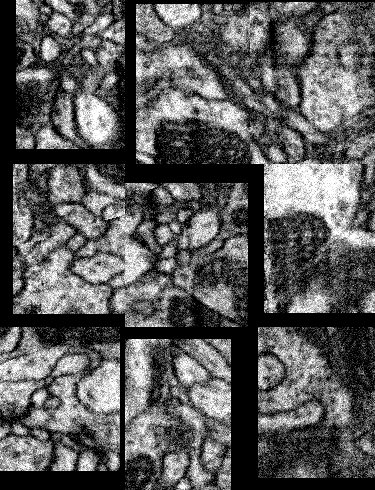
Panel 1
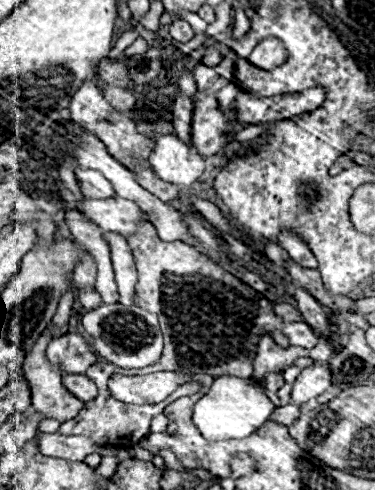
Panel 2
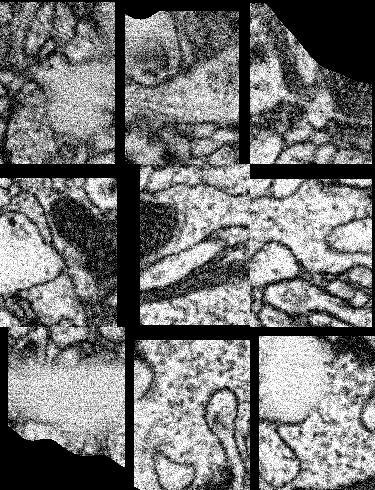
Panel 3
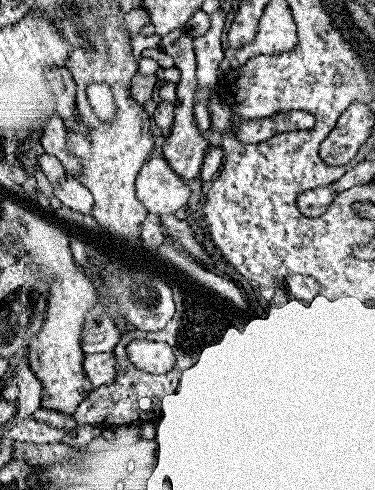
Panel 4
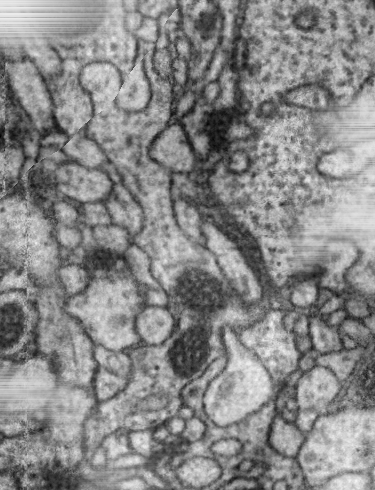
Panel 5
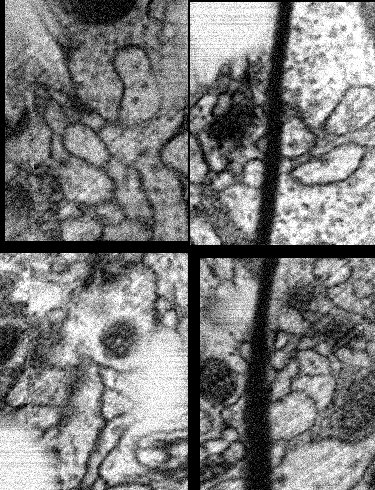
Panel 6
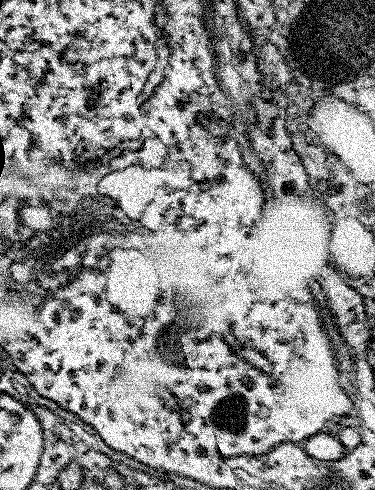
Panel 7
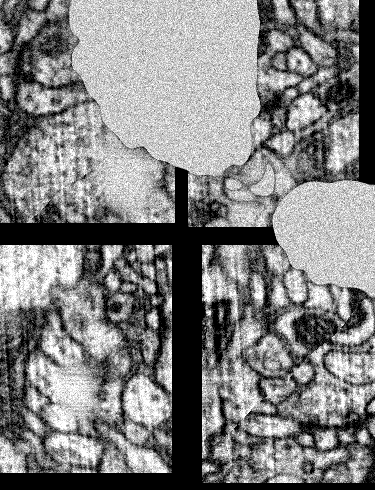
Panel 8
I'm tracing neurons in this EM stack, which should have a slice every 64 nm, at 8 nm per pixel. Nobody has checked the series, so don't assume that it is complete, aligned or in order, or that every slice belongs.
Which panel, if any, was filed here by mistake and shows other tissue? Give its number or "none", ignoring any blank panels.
7

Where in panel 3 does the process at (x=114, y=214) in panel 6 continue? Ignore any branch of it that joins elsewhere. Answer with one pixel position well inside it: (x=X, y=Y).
(x=219, y=162)

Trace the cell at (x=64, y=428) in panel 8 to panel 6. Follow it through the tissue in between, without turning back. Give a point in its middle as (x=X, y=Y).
(x=81, y=141)

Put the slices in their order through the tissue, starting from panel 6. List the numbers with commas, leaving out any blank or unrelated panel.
6, 5, 3, 4, 8, 2, 1

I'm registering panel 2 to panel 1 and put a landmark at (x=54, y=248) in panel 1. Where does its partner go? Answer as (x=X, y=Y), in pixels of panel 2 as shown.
(x=29, y=430)

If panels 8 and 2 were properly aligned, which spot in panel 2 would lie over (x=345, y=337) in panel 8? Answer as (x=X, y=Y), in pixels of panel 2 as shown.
(x=131, y=356)

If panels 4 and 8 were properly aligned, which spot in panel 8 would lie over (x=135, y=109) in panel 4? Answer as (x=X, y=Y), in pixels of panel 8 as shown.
(x=116, y=328)

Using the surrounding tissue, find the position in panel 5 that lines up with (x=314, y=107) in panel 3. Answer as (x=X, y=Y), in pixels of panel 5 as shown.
(x=5, y=171)

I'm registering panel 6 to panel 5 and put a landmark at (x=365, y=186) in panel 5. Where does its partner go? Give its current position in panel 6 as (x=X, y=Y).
(x=342, y=197)

